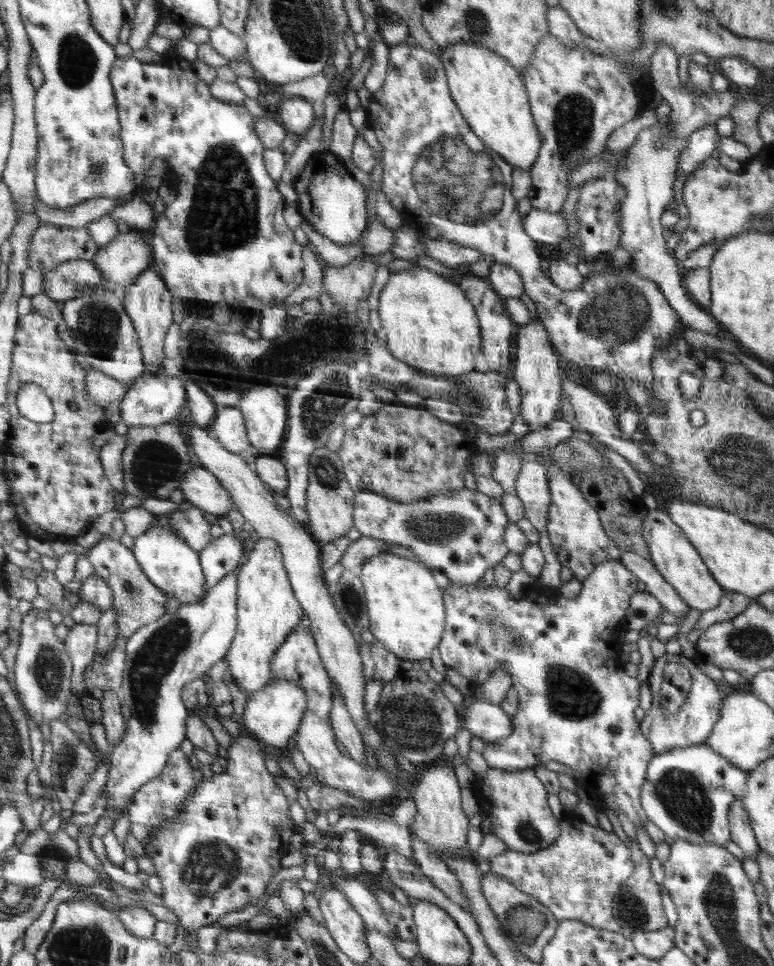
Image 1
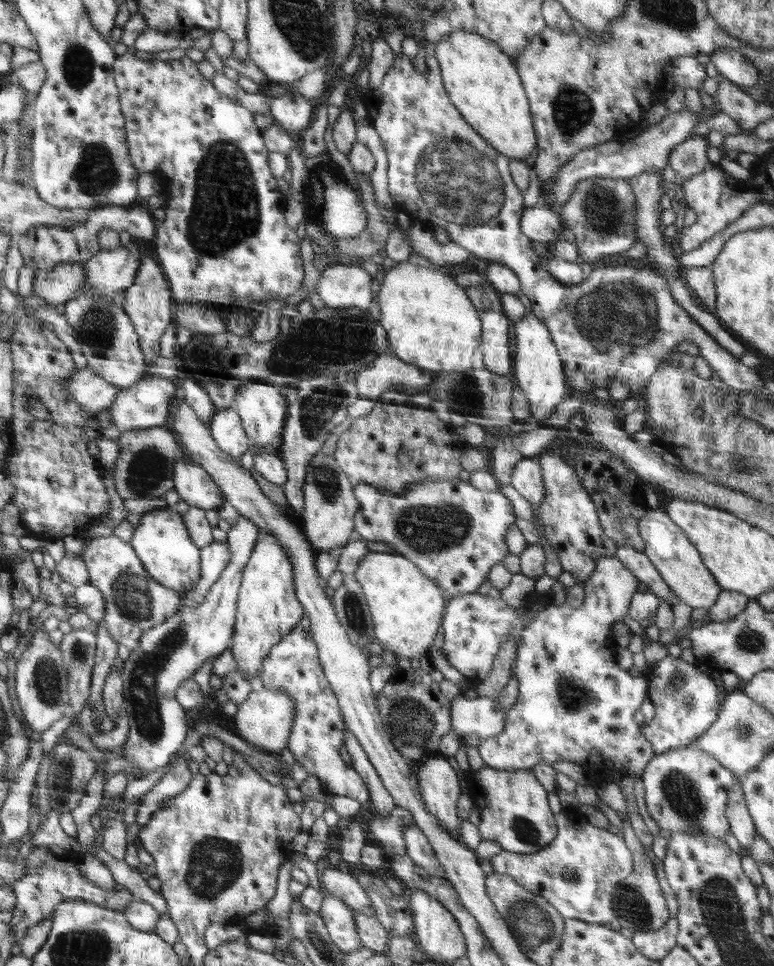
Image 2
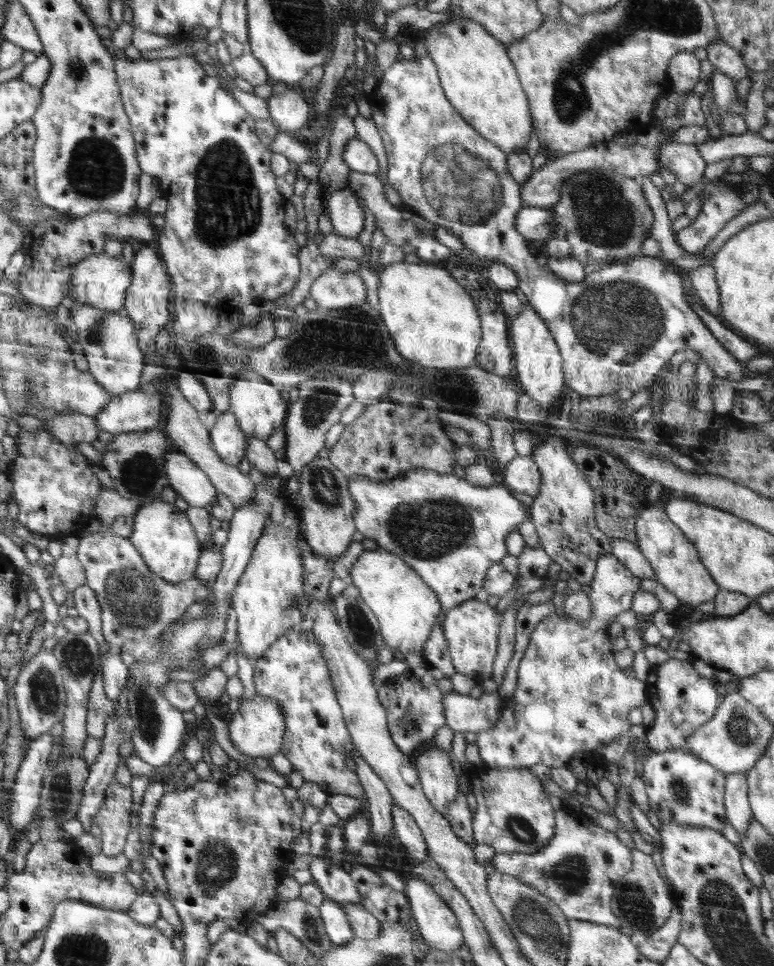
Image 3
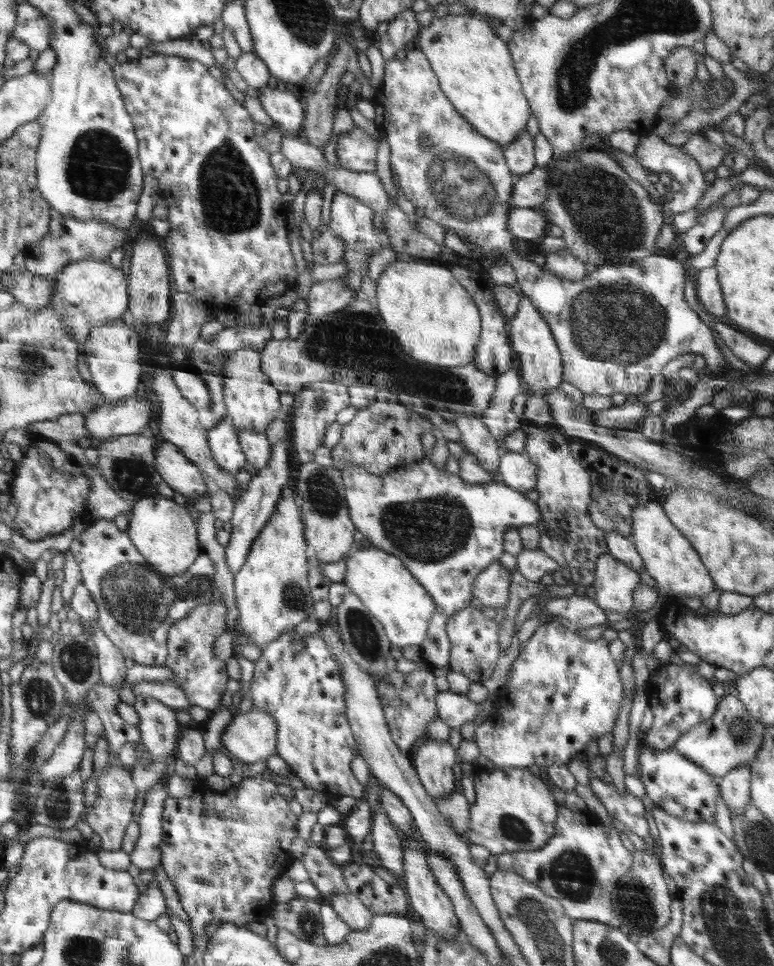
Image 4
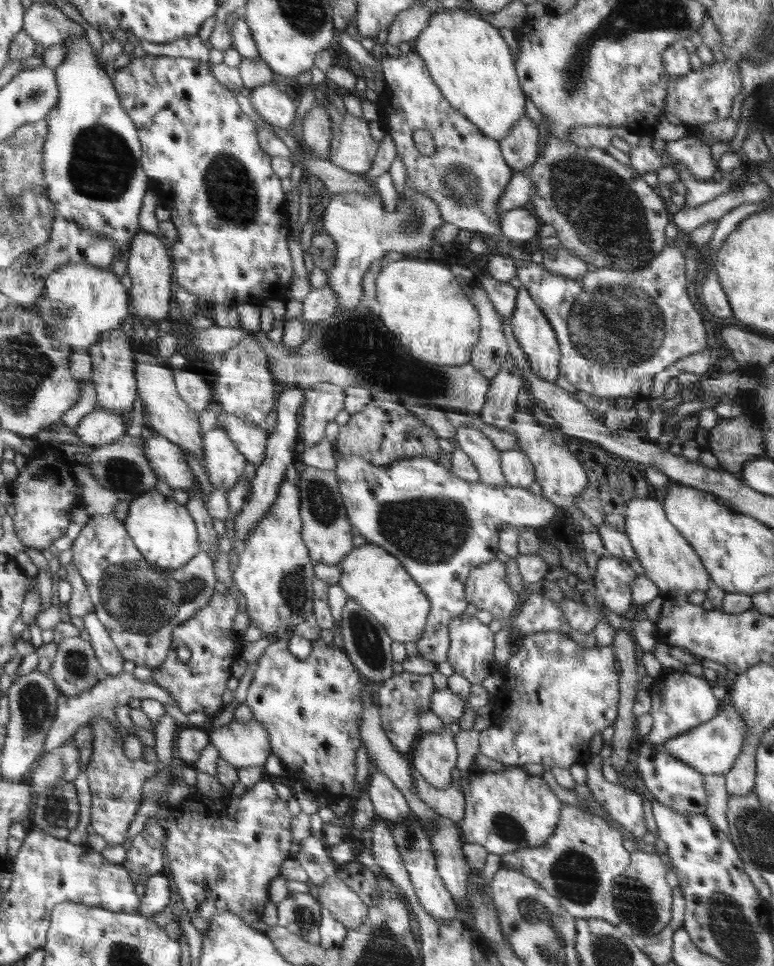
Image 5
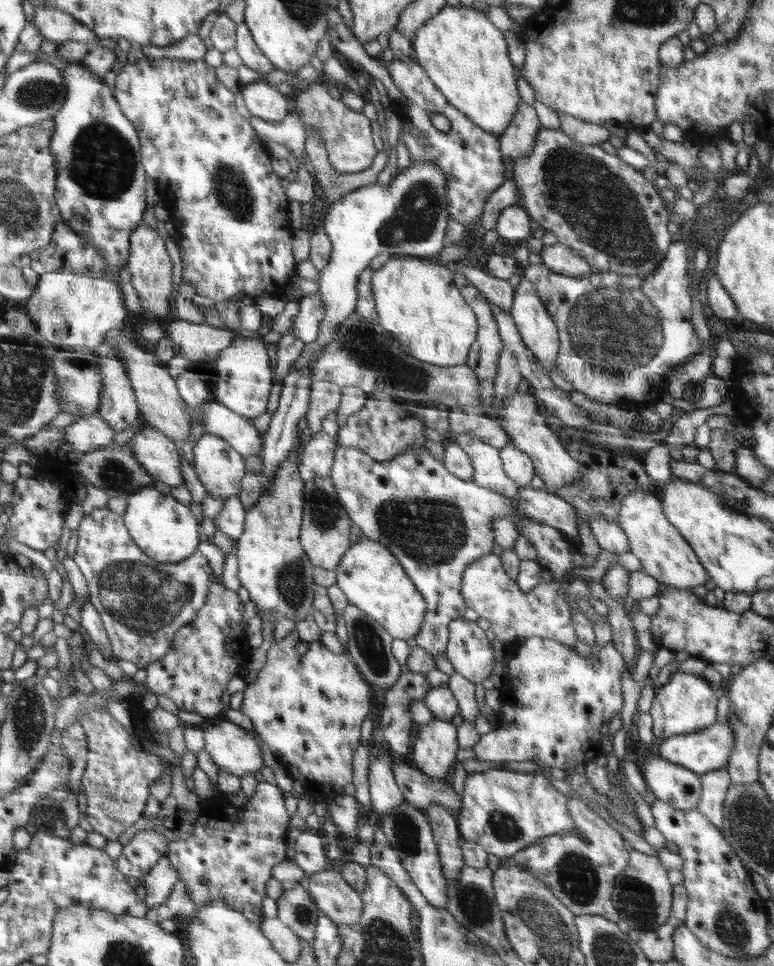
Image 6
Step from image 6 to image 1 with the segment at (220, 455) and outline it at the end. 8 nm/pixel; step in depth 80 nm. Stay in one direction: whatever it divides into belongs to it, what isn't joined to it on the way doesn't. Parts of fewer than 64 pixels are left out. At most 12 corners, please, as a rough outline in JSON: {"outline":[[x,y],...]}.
{"outline":[[219,407],[210,428],[222,447],[240,455],[248,442],[238,407]]}

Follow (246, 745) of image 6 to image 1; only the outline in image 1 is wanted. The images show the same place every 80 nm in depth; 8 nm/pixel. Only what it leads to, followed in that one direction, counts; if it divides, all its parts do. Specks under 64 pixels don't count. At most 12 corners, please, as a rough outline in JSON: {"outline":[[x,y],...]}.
{"outline":[[272,679],[250,694],[244,730],[285,749],[301,726],[304,689]]}

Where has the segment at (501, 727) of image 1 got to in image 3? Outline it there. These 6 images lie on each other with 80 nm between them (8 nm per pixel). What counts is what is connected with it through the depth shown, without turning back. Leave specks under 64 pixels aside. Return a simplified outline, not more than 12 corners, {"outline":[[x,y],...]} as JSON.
{"outline":[[452,691],[442,712],[454,732],[494,728],[502,699]]}

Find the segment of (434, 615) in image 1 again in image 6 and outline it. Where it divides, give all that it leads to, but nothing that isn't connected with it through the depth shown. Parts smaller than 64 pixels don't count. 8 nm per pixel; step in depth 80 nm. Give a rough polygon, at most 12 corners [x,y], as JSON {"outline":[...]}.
{"outline":[[363,536],[336,584],[393,639],[417,635],[425,598],[385,546]]}

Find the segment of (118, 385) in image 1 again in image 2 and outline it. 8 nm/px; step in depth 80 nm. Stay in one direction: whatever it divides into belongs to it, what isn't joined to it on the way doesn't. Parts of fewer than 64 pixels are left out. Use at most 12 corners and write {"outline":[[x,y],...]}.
{"outline":[[86,367],[71,372],[63,389],[86,412],[97,414],[120,389]]}

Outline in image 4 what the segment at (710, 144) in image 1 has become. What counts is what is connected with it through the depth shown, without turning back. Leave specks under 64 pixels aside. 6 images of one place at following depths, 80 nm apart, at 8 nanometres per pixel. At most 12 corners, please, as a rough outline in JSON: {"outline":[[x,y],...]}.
{"outline":[[652,132],[634,156],[649,172],[682,184],[667,195],[669,216],[696,208],[711,186],[694,158]]}

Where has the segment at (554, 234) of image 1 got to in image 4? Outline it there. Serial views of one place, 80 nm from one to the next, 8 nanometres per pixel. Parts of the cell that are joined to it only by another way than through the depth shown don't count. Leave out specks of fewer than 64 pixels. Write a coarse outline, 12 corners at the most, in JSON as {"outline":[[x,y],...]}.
{"outline":[[535,207],[511,209],[506,224],[526,241],[547,236],[547,218]]}

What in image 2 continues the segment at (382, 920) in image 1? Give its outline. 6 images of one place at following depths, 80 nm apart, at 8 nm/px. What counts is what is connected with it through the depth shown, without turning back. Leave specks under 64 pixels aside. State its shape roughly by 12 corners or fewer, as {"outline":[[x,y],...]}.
{"outline":[[337,866],[320,886],[348,908],[372,917],[371,900],[358,879]]}

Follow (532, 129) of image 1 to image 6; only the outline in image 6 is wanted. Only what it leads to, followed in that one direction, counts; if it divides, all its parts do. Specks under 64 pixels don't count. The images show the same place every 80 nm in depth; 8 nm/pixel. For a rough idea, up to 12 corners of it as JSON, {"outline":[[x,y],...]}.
{"outline":[[447,6],[412,57],[446,101],[501,136],[521,100],[503,33]]}

